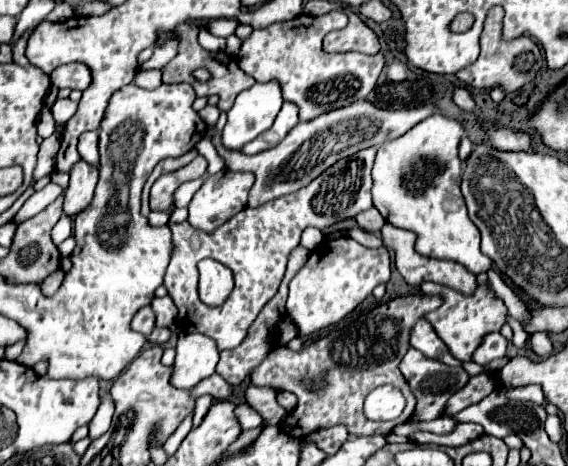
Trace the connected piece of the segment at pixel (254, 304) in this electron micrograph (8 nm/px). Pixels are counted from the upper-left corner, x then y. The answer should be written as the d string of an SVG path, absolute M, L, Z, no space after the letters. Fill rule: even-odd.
M366 148L360 150L356 154L352 154L350 158L338 160L336 164L330 166L330 170L324 170L318 178L314 178L306 188L286 194L282 198L270 200L258 208L246 208L242 212L238 212L234 218L230 218L226 224L218 226L212 232L204 232L194 228L190 222L168 222L168 228L172 230L172 240L176 242L176 250L172 254L172 260L168 264L166 270L166 278L164 278L164 286L168 288L168 296L174 300L176 308L178 308L178 324L182 326L182 330L186 332L200 332L206 334L210 338L216 340L218 350L228 350L228 348L236 348L244 336L246 330L250 328L250 324L256 320L258 312L262 310L262 306L276 294L284 270L286 270L286 260L290 256L290 252L298 246L300 242L300 234L304 228L314 226L314 228L326 228L336 224L342 218L354 218L356 214L368 210L372 206L372 164L374 164L374 156L376 156L376 148ZM204 258L212 258L218 260L220 264L224 264L226 268L232 270L234 274L234 290L230 292L230 296L226 298L226 302L222 306L206 306L200 298L198 298L198 274L196 274L196 264Z

